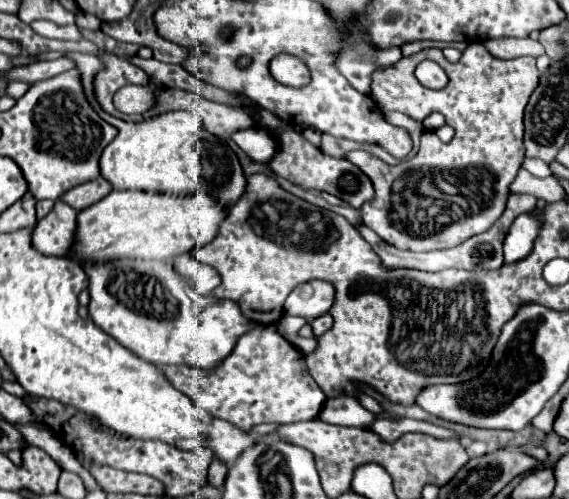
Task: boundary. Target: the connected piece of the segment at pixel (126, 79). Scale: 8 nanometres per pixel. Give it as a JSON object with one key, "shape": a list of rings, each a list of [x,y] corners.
{"shape":[[[104,54],[102,56],[106,68],[96,76],[94,86],[96,86],[96,98],[100,102],[100,106],[110,112],[112,116],[118,116],[122,120],[134,120],[132,116],[126,116],[122,112],[118,112],[112,104],[112,96],[116,94],[116,90],[120,90],[122,86],[128,84],[150,84],[150,78],[144,70],[132,66],[130,62],[126,62],[124,58],[118,58],[114,54]]]}

